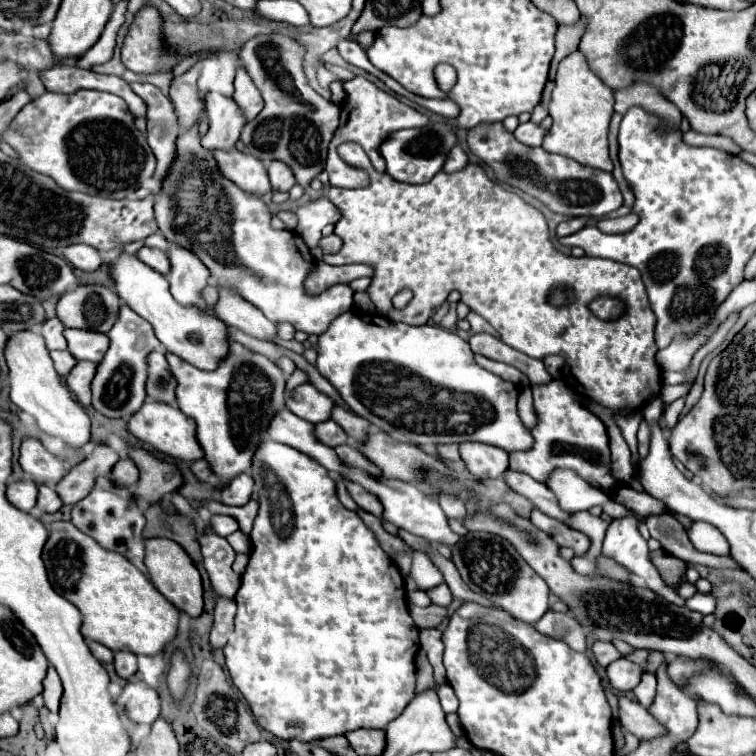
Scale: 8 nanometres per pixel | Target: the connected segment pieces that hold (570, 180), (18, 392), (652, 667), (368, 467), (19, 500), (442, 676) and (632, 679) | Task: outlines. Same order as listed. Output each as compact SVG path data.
M484 123L470 129L468 147L494 171L494 177L498 181L536 197L554 213L566 217L578 217L578 215L604 217L622 205L622 195L618 191L612 173L584 167L570 157L552 155L542 147L528 147L516 141L516 137L508 133L502 123L492 123L492 125Z
M18 331L8 337L4 357L10 369L10 399L22 411L30 413L46 435L58 437L70 447L86 445L90 439L90 419L56 375L44 339L34 331Z
M650 651L648 661L642 665L642 669L644 669L646 673L654 673L654 671L660 667L662 661L664 661L664 655L662 655L660 651Z
M340 445L340 447L336 447L336 453L338 453L338 457L340 457L340 461L344 461L344 465L352 465L352 467L356 467L356 469L364 469L366 473L370 473L372 477L380 477L382 473L380 473L380 469L374 465L374 463L370 463L356 447L352 447L352 445Z
M16 481L10 483L6 489L8 501L24 513L32 511L32 507L36 505L36 495L38 495L38 487L32 481Z
M420 629L420 647L426 651L428 661L433 668L437 686L446 682L446 670L443 665L442 632L438 629Z
M624 657L610 663L606 667L606 677L610 681L610 685L616 689L616 691L622 691L622 693L628 693L632 691L638 683L640 683L640 677L642 677L642 669L640 665L636 663L630 663L626 661Z

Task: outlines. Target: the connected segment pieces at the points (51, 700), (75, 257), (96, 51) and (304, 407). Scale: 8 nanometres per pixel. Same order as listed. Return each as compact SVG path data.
M50 667L50 669L48 669L48 675L46 675L46 679L44 679L44 691L42 691L42 697L44 697L46 707L48 707L52 713L58 711L60 695L62 695L62 683L60 683L60 677L58 677L56 669Z
M68 245L64 257L80 271L96 271L102 265L102 257L90 245Z
M120 1L114 7L114 13L110 17L110 21L106 23L106 29L102 31L102 37L98 39L98 43L86 51L84 57L80 57L76 61L78 67L82 69L92 69L94 65L102 65L106 61L112 59L114 55L114 39L116 39L116 31L120 29L120 25L124 23L124 13L126 13L126 1Z
M304 383L286 393L286 407L298 417L316 425L320 421L330 419L334 401L324 393L320 393L312 383Z

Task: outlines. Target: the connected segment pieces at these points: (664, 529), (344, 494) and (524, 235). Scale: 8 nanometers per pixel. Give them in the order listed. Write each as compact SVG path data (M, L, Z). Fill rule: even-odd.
M656 515L656 517L648 517L646 519L648 531L650 535L660 541L662 549L668 551L670 555L686 561L688 565L704 565L704 567L732 567L732 569L742 569L740 563L736 563L732 557L716 557L716 555L708 555L708 553L700 553L692 547L688 533L684 531L684 527L680 525L680 521L670 515Z
M334 479L336 481L336 485L338 485L338 497L340 497L340 501L342 501L342 505L346 507L346 509L352 509L352 511L358 511L358 505L352 501L352 497L348 495L348 491L344 489L344 483L342 481L338 481L338 479Z
M356 143L338 145L340 157L358 169L364 169L370 177L370 185L362 189L338 189L330 187L328 199L342 211L342 219L334 225L334 233L344 241L342 249L334 255L324 255L328 265L364 263L374 269L368 297L376 307L376 313L386 315L390 321L402 321L406 325L424 325L434 307L440 307L452 291L458 291L462 301L482 315L500 335L500 339L536 359L546 355L562 355L565 364L562 376L577 394L584 395L608 407L612 411L640 411L648 405L650 397L656 397L662 389L660 367L656 363L654 325L656 315L650 309L650 301L640 279L638 269L616 263L610 259L570 257L554 249L548 239L548 225L544 215L532 205L524 203L516 193L510 193L490 181L478 165L466 165L456 173L436 173L436 177L424 185L410 185L394 181L388 173L376 173L364 149ZM400 289L412 289L414 297L404 309L392 307L392 297ZM554 289L570 289L572 301L566 305L552 305L550 295ZM600 295L620 297L626 303L626 313L618 321L606 323L592 317L588 303Z

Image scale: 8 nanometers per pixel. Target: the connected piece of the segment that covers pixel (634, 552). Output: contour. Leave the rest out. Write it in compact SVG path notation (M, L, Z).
M634 515L614 519L606 529L602 553L616 559L620 565L628 567L634 575L638 575L646 583L648 589L652 589L666 601L684 605L684 599L680 599L674 589L664 585L656 567L650 563L648 559L650 549L646 545L646 539L638 533L638 523L640 519Z

